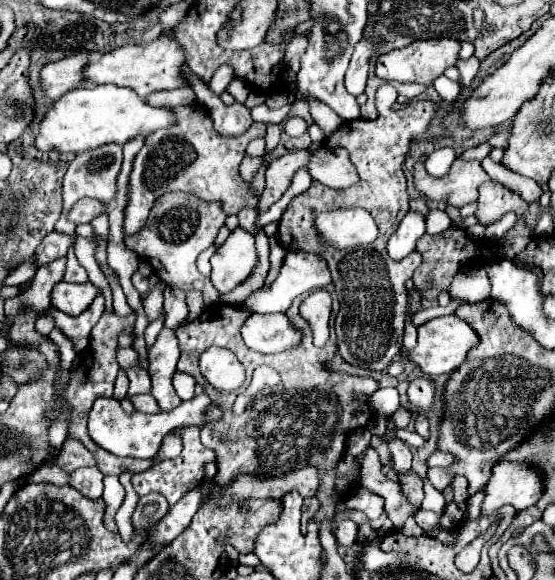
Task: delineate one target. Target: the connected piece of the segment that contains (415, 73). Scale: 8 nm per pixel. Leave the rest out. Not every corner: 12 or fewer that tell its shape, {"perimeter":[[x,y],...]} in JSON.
{"perimeter":[[413,41],[377,63],[377,77],[433,85],[459,41]]}

